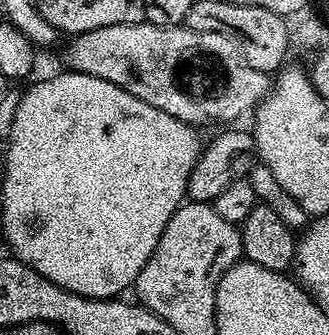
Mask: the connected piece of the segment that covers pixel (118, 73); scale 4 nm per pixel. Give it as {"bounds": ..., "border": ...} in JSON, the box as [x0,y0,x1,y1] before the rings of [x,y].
{"bounds":[64,21,271,125],"border":[[[148,21],[132,23],[131,25],[107,25],[103,29],[91,29],[82,35],[74,35],[68,40],[65,47],[64,66],[71,71],[87,73],[91,77],[99,77],[103,81],[111,81],[111,85],[119,85],[127,93],[139,97],[139,101],[147,101],[147,105],[155,105],[155,109],[163,109],[163,113],[171,113],[171,117],[181,119],[190,125],[197,123],[221,123],[217,125],[229,125],[232,119],[237,119],[240,115],[248,116],[256,108],[257,104],[269,94],[271,90],[271,79],[268,74],[259,69],[251,69],[245,60],[245,52],[240,43],[223,33],[195,33],[195,29],[187,26],[180,27],[160,27]]]}

